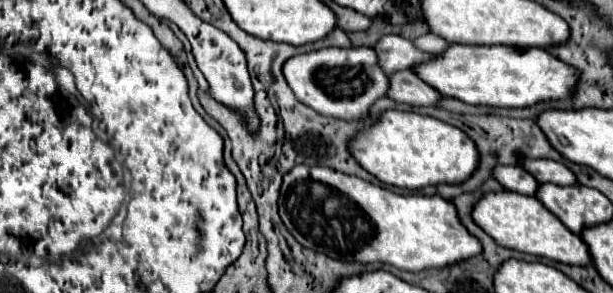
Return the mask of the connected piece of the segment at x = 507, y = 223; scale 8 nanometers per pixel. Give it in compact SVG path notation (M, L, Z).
M497 191L483 195L475 205L475 223L499 241L499 245L507 245L507 249L515 249L521 253L531 253L539 257L547 257L559 263L571 265L589 265L591 257L587 253L587 245L575 233L571 233L537 197L519 195L515 191Z

